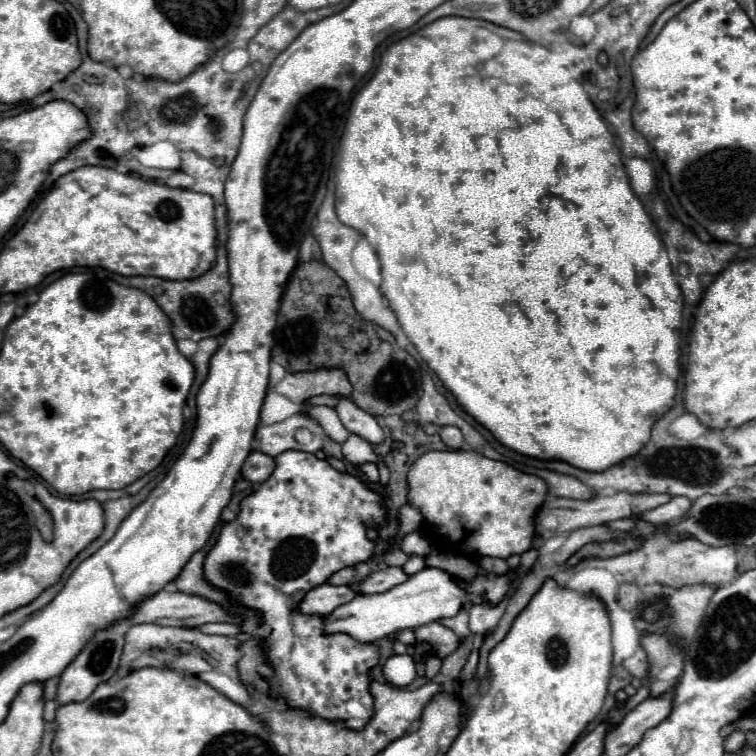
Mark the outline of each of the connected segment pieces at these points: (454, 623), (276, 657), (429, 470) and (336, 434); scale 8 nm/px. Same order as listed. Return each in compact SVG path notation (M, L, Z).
M463 607L463 611L459 611L459 615L455 615L455 619L439 619L439 623L443 623L447 629L451 629L459 641L465 641L469 635L469 613L467 607Z
M285 451L283 455L277 455L277 457L275 457L275 463L277 463L277 467L275 467L273 475L271 475L253 495L249 495L249 497L245 497L245 499L241 501L241 511L239 511L237 519L223 525L221 535L219 535L215 547L209 551L209 555L207 555L207 559L205 559L205 579L207 579L209 583L213 583L215 587L221 587L223 591L227 591L229 597L231 597L231 601L233 601L235 605L245 605L245 607L251 607L251 609L261 611L261 613L263 613L263 623L267 623L269 627L273 627L273 633L271 633L271 637L269 637L269 645L271 645L269 661L271 661L275 673L273 673L273 677L269 677L269 681L271 681L275 693L283 693L283 695L291 701L291 705L309 709L313 715L319 715L319 717L323 717L323 719L331 719L331 721L343 721L343 723L345 723L347 727L351 727L351 729L361 729L361 727L371 719L371 715L373 715L373 695L371 695L371 691L369 691L369 675L367 675L367 673L369 673L369 669L377 663L379 649L377 649L373 643L359 643L359 641L351 639L351 637L345 635L345 633L325 635L325 633L323 633L323 619L321 619L319 615L301 615L301 613L297 611L297 605L299 605L299 601L303 599L303 595L305 595L309 589L313 589L313 587L317 587L317 585L323 585L323 583L327 581L327 577L333 575L335 571L339 571L339 569L343 569L343 567L347 567L347 565L355 565L355 563L359 563L359 561L367 561L367 559L371 557L371 553L373 553L373 541L367 539L365 529L371 527L371 525L377 525L377 523L381 523L381 521L385 519L385 507L383 507L383 503L381 503L381 497L379 497L377 493L369 491L357 477L353 477L353 475L349 475L349 473L339 473L339 471L335 471L327 461L317 459L313 453Z
M427 451L423 453L407 473L407 501L415 507L435 535L445 541L461 541L459 549L469 555L501 557L521 555L531 547L533 541L533 515L547 495L543 479L527 473L519 473L503 461L493 461L477 451Z
M311 407L309 409L309 417L315 419L333 441L343 443L349 437L349 431L339 421L335 409L331 409L331 407Z

